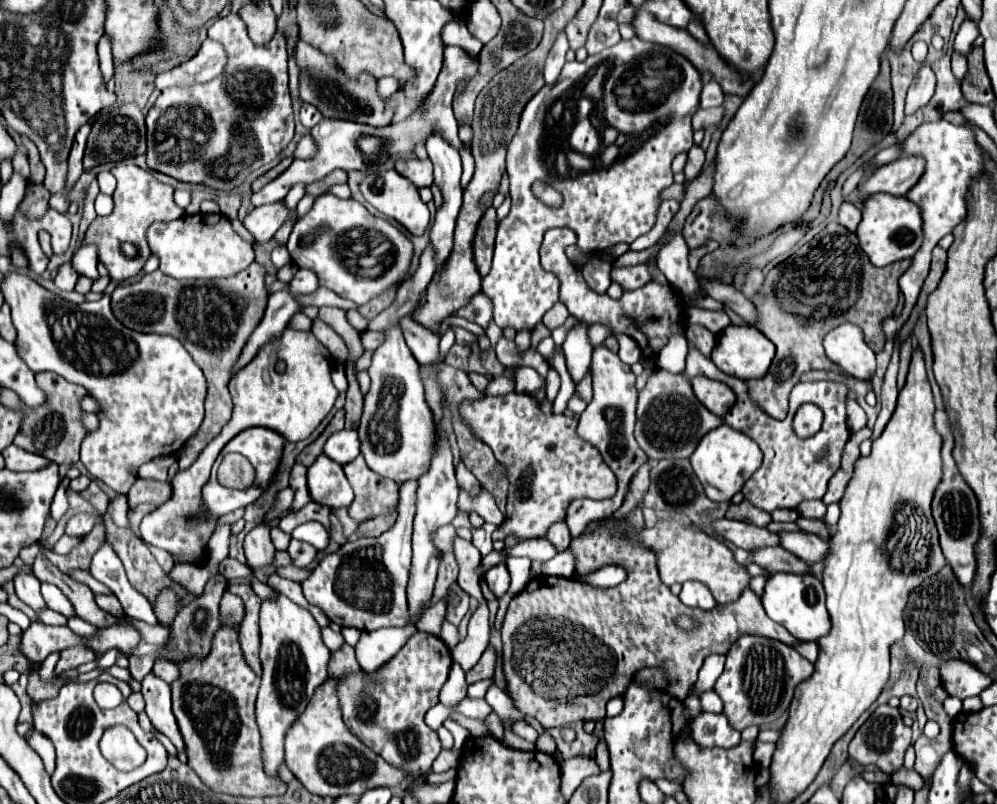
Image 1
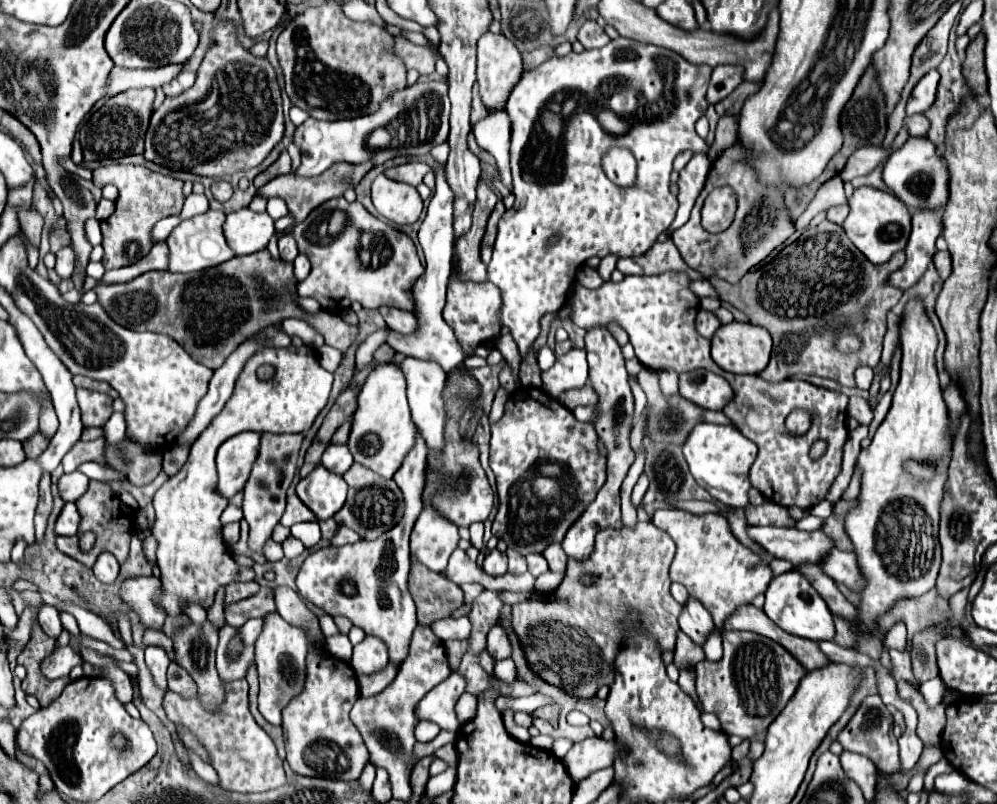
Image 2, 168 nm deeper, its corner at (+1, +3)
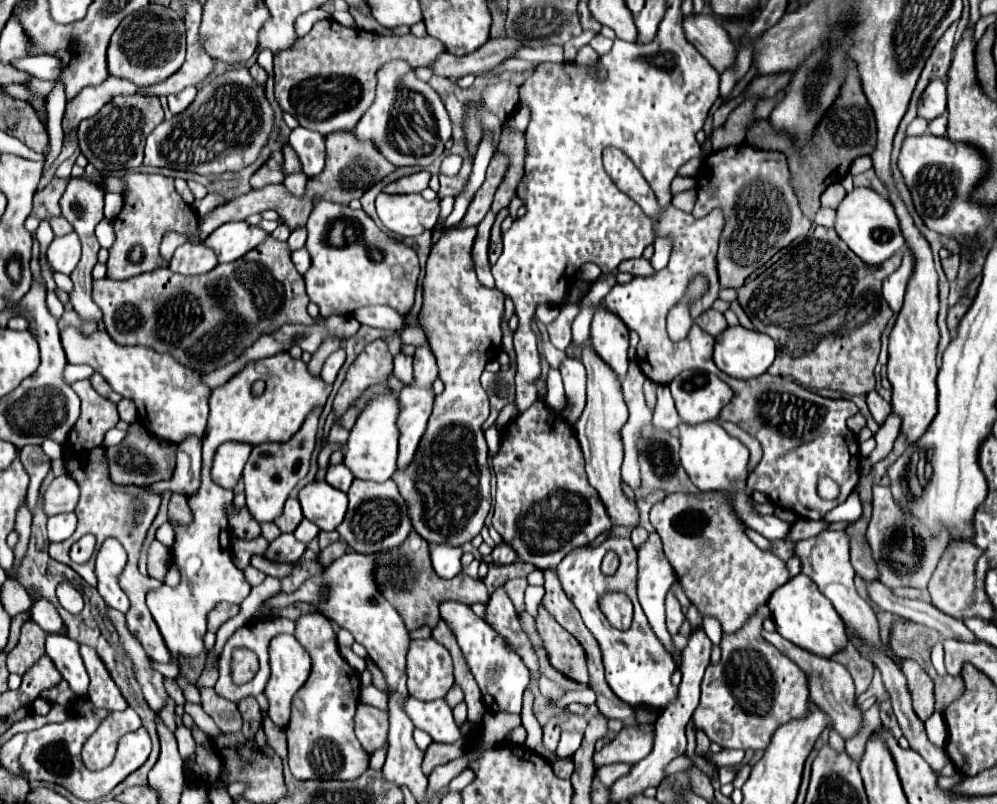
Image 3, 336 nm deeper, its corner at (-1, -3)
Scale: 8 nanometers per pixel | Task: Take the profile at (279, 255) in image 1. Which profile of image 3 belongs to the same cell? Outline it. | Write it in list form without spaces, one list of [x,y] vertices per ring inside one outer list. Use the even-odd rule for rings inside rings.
[[[296,228],[290,238],[288,238],[288,246],[290,250],[296,250],[296,248],[302,248],[306,242],[306,228]]]

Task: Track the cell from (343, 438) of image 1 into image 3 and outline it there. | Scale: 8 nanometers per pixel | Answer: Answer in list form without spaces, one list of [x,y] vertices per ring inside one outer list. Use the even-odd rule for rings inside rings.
[[[336,464],[336,466],[330,466],[330,468],[328,468],[326,482],[328,482],[330,486],[334,486],[336,490],[348,492],[352,480],[354,480],[354,476],[352,476],[352,472],[350,472],[344,464]]]

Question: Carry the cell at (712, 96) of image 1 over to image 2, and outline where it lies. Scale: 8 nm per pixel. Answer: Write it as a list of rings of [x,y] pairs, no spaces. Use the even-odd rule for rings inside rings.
[[[716,66],[712,70],[712,80],[710,80],[708,94],[706,94],[708,104],[716,104],[722,98],[726,98],[740,82],[742,82],[740,66]]]

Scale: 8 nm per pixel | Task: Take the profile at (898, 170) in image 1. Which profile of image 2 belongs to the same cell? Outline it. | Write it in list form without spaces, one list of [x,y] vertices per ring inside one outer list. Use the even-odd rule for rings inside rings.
[[[908,138],[902,148],[894,150],[890,158],[884,162],[882,180],[886,186],[914,212],[918,208],[942,208],[948,202],[948,168],[942,158],[936,154],[936,146],[928,138]]]

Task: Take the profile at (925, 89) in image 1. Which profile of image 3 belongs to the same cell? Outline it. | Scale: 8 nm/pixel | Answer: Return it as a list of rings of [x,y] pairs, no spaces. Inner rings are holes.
[[[932,80],[924,90],[922,102],[918,106],[918,116],[934,120],[946,112],[946,84],[944,80]]]

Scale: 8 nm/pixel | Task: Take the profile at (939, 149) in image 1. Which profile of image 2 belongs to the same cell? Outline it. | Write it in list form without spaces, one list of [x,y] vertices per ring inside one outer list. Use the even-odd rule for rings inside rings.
[[[944,208],[936,210],[916,210],[912,216],[912,234],[906,246],[906,262],[900,270],[890,276],[890,284],[900,290],[912,288],[928,270],[932,262],[932,254],[936,252],[934,242],[942,234],[942,212]]]

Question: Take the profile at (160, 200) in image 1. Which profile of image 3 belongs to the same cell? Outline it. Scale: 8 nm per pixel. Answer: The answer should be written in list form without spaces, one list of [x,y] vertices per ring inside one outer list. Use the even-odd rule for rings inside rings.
[[[141,165],[135,170],[119,170],[108,173],[106,180],[106,188],[108,192],[124,192],[124,208],[122,212],[114,218],[114,230],[116,230],[116,242],[110,248],[110,258],[108,258],[108,278],[112,280],[126,280],[156,268],[166,268],[168,262],[160,256],[160,240],[166,232],[178,232],[178,234],[186,234],[190,240],[188,242],[198,242],[196,234],[198,234],[198,218],[194,218],[194,210],[190,204],[184,204],[184,200],[178,196],[178,192],[174,190],[174,181],[176,179],[176,170],[170,168],[158,168]]]

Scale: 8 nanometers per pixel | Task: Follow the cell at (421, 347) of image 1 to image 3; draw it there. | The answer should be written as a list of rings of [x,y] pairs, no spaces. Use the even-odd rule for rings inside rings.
[[[366,306],[354,312],[354,318],[360,324],[372,326],[372,328],[382,328],[382,330],[400,330],[404,318],[392,310],[390,306]]]

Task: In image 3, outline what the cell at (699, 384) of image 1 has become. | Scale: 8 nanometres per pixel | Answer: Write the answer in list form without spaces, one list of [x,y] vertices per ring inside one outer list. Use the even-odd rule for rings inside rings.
[[[704,370],[680,372],[668,384],[674,406],[686,424],[716,420],[720,410],[730,402],[732,390],[716,374]]]

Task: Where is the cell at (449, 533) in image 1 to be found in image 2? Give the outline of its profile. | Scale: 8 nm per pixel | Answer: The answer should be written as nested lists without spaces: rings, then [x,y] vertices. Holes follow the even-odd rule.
[[[456,548],[450,556],[450,562],[446,566],[446,572],[448,572],[448,578],[456,584],[462,584],[462,582],[480,582],[484,578],[484,572],[480,572],[480,568],[470,562],[464,554],[464,550]]]

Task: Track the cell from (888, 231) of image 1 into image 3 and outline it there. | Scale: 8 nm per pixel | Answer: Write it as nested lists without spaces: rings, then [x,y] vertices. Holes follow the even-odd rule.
[[[854,188],[846,194],[846,198],[836,208],[834,230],[850,246],[850,250],[856,252],[870,266],[882,264],[886,258],[890,258],[904,246],[904,236],[900,232],[892,204],[872,188]]]

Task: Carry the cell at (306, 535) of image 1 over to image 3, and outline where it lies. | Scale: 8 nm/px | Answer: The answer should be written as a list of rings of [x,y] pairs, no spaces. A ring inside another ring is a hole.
[[[304,518],[304,520],[298,524],[298,528],[294,530],[294,536],[296,536],[300,542],[308,544],[312,538],[316,538],[316,536],[318,536],[318,532],[320,532],[320,530],[318,530],[318,526]]]

